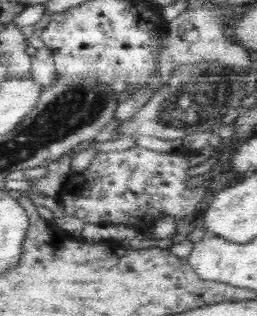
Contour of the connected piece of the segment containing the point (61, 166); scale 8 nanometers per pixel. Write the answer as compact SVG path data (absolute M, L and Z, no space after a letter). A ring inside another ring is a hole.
M64 154L59 160L47 165L47 175L30 181L28 190L40 193L47 197L58 197L58 194L65 189L66 176L70 173L72 157Z

